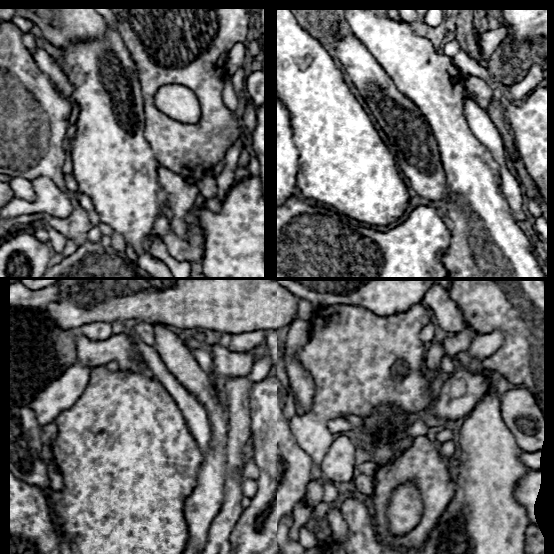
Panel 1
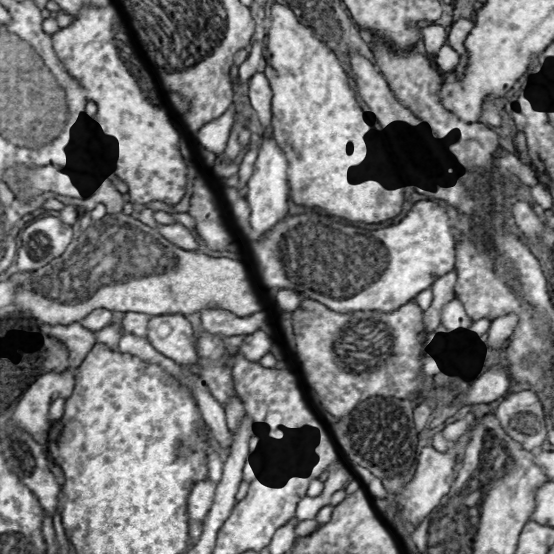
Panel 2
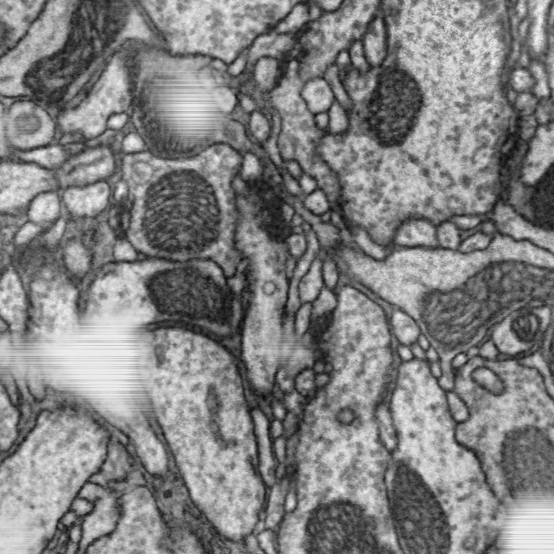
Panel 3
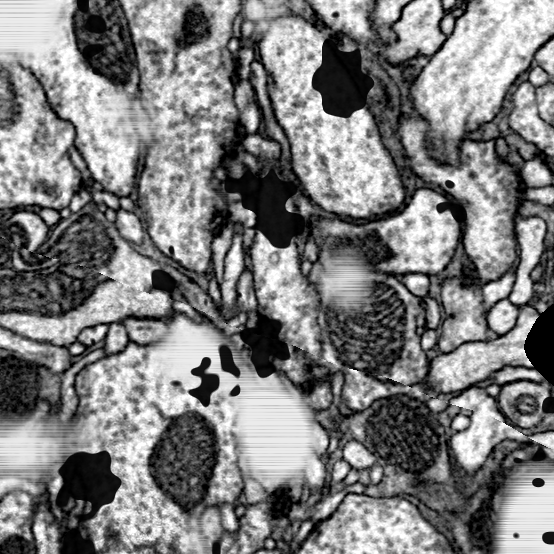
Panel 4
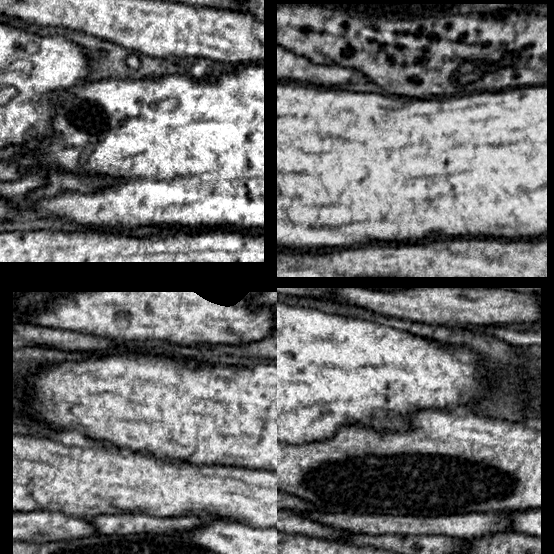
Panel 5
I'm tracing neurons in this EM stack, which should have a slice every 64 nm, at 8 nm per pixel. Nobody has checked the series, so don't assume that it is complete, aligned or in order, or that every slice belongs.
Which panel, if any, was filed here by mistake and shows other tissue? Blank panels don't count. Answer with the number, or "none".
5

